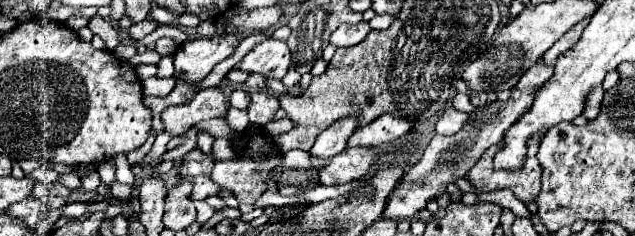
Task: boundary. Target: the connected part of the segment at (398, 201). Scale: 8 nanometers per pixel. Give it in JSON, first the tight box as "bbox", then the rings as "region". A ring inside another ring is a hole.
{"bbox":[382,62,552,220],"region":[[[542,62],[530,66],[524,76],[520,78],[520,82],[512,88],[512,94],[506,102],[496,100],[492,104],[480,106],[478,110],[470,112],[468,122],[462,126],[460,132],[452,134],[452,136],[440,136],[436,134],[428,148],[422,152],[420,162],[416,162],[408,172],[404,172],[404,176],[398,180],[398,186],[394,188],[394,192],[390,194],[386,208],[382,212],[382,218],[390,218],[390,220],[406,220],[412,218],[416,212],[420,212],[428,200],[438,198],[440,194],[446,192],[446,186],[458,178],[466,176],[466,170],[470,170],[470,166],[474,166],[474,162],[490,148],[502,142],[502,134],[504,130],[514,124],[528,108],[530,102],[534,100],[534,94],[538,90],[538,86],[542,86],[542,82],[546,82],[546,78],[550,78],[552,74],[552,66],[544,66]]]}

